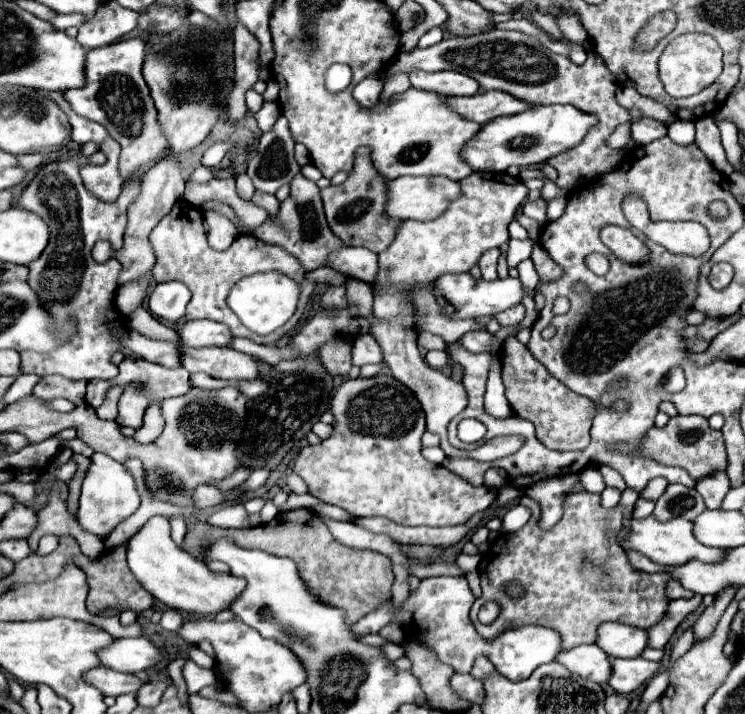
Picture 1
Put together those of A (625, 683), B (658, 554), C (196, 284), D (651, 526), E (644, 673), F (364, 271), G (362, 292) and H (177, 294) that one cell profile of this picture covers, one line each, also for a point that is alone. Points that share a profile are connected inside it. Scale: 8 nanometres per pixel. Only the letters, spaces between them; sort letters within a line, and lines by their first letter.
A E
B D
C
F
G
H

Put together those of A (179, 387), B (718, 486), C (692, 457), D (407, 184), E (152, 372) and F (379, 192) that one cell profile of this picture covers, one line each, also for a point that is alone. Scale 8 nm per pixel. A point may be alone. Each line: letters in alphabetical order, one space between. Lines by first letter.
A E
B
C
D
F

